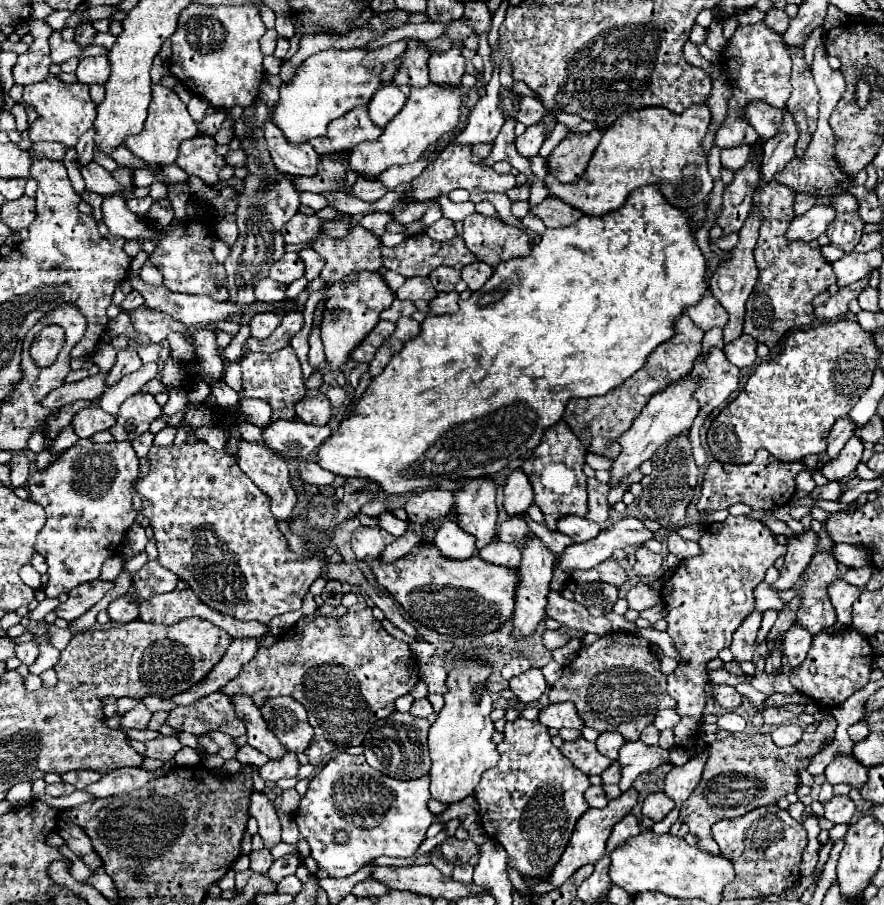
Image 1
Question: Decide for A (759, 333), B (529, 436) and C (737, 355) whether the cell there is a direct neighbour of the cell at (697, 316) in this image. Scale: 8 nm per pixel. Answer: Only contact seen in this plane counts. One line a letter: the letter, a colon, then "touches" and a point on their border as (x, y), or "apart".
A: apart
B: touches (696, 303)
C: apart

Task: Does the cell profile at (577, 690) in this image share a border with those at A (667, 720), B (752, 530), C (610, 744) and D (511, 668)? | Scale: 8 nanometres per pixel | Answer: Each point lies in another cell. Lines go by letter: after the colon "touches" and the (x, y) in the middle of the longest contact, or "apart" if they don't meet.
A: touches (659, 711)
B: touches (668, 693)
C: touches (615, 731)
D: apart

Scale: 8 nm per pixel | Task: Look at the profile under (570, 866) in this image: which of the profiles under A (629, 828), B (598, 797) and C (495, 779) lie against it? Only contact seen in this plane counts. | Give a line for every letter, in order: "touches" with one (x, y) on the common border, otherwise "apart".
A: touches (612, 829)
B: touches (600, 808)
C: touches (565, 849)

